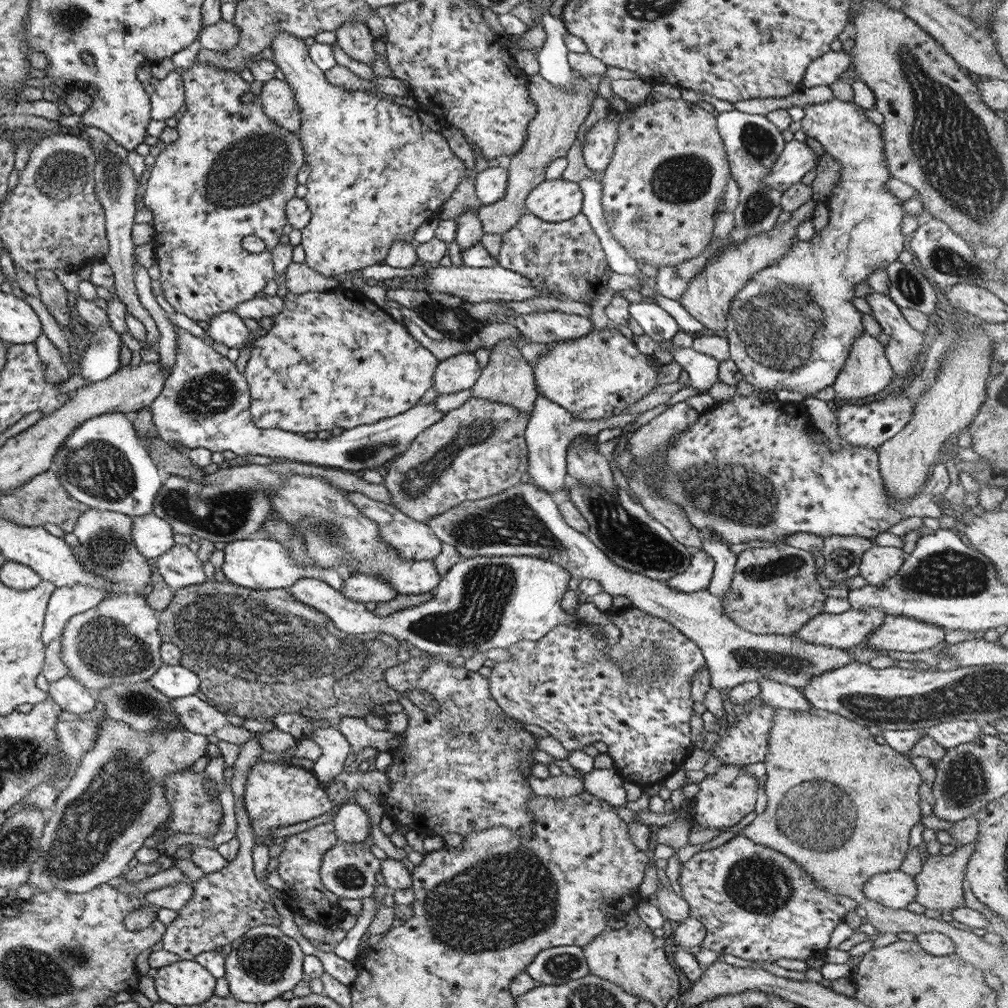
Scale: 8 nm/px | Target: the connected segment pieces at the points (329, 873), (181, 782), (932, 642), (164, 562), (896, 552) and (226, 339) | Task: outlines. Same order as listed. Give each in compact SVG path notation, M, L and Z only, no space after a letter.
M339 842L323 854L320 876L323 885L341 899L364 899L372 896L376 888L376 876L381 868L381 861L372 854L365 842Z
M192 767L164 775L164 798L168 800L170 816L155 830L164 830L164 841L174 834L200 834L204 838L212 839L220 830L220 820L224 812L218 799L219 791L208 791L206 787L206 780L209 779L206 772L194 772Z
M887 616L880 626L863 644L879 651L917 653L932 649L944 642L946 632L928 622L919 622L904 616Z
M176 543L170 550L157 557L154 569L164 583L175 590L208 580L204 575L202 565L193 546Z
M874 544L862 556L859 575L868 582L868 585L882 587L888 578L897 574L903 562L902 548Z
M231 310L216 314L210 317L207 322L206 336L208 334L210 340L226 344L228 348L238 348L239 351L245 348L250 340L255 341L257 338L266 336L267 333L261 326L256 334L252 333L244 325L243 319Z

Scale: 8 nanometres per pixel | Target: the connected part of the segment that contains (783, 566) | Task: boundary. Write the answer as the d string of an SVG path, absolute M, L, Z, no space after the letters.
M784 543L746 549L736 555L736 568L729 593L721 598L725 614L752 634L790 635L801 630L812 618L823 614L825 597L816 579L816 557Z

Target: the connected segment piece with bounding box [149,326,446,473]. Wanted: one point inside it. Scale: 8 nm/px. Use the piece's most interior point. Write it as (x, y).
(205, 403)

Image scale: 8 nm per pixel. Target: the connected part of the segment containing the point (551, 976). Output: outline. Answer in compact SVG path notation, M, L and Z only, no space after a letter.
M554 946L539 952L526 972L539 984L557 985L584 978L590 974L590 968L583 947Z

